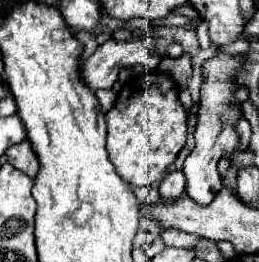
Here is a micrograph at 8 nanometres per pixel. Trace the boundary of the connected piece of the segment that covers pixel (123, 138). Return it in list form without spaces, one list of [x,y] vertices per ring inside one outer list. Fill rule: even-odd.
[[[144,71],[124,83],[124,89],[118,93],[114,107],[106,113],[106,127],[108,127],[108,139],[106,139],[106,151],[112,165],[116,165],[116,173],[132,187],[146,187],[146,185],[158,185],[166,173],[166,169],[174,163],[180,149],[186,145],[186,111],[178,99],[178,85],[172,77],[160,73],[160,71]]]

